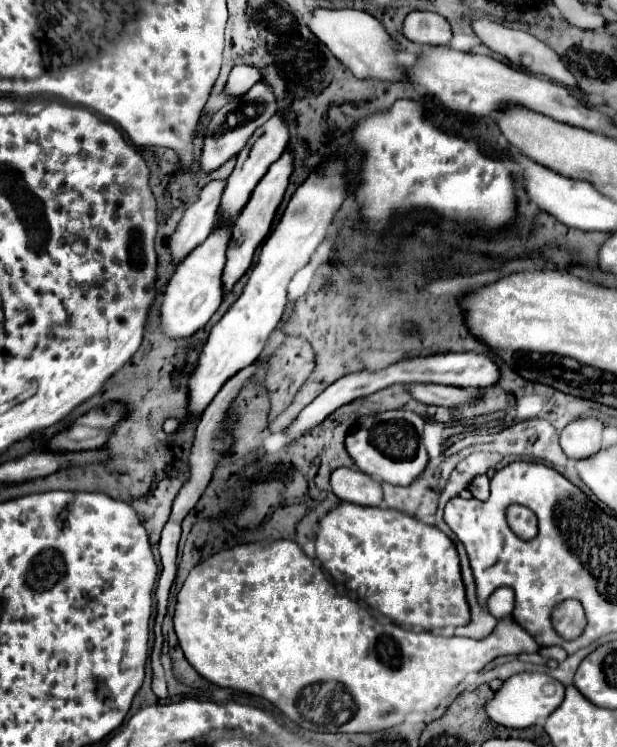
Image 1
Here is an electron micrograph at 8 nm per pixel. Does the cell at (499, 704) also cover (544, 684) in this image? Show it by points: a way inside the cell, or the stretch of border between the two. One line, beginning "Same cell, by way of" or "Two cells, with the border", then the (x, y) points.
Same cell, by way of (521, 696)

